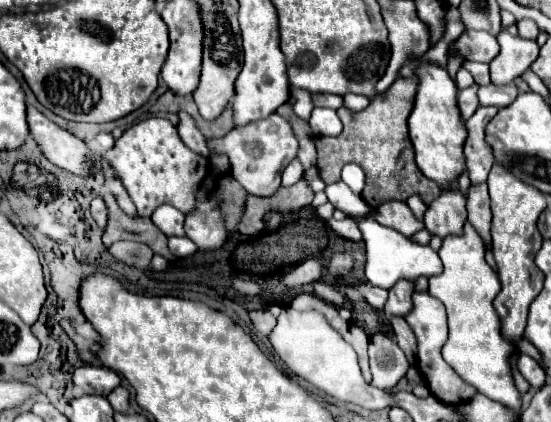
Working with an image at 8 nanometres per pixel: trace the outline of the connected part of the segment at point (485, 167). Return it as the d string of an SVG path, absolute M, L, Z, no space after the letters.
M480 106L474 116L466 122L468 128L468 140L464 144L464 154L466 154L466 166L468 166L468 176L472 184L482 184L486 182L490 168L494 164L492 158L492 148L486 142L486 124L494 118L498 112L496 106Z

